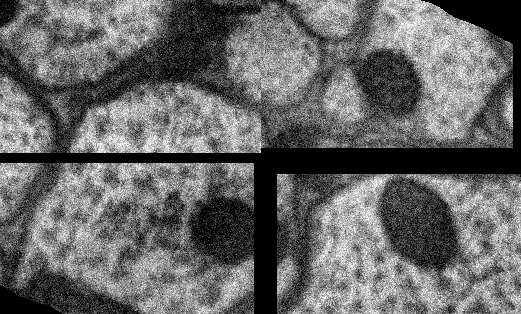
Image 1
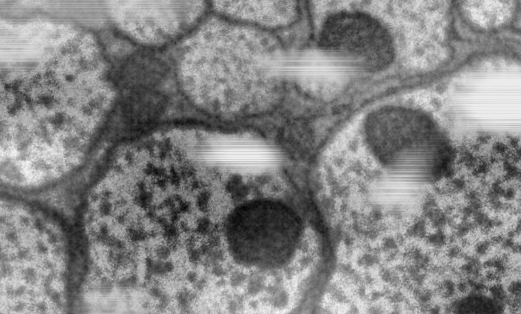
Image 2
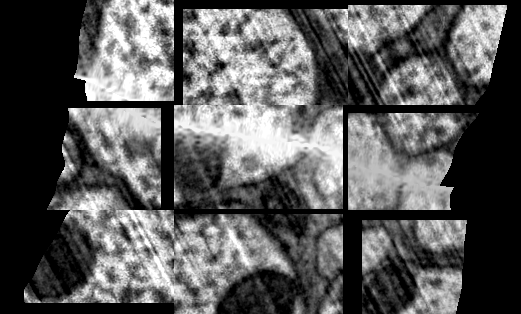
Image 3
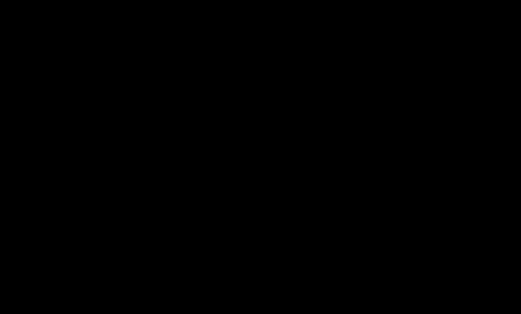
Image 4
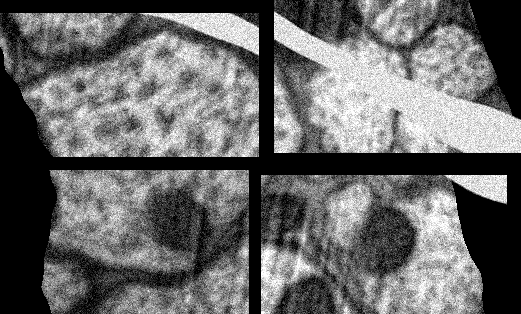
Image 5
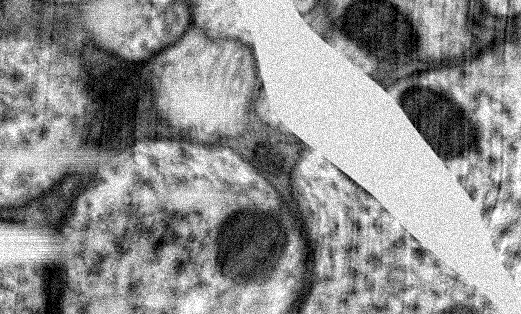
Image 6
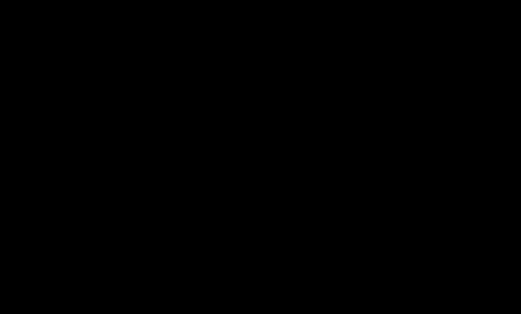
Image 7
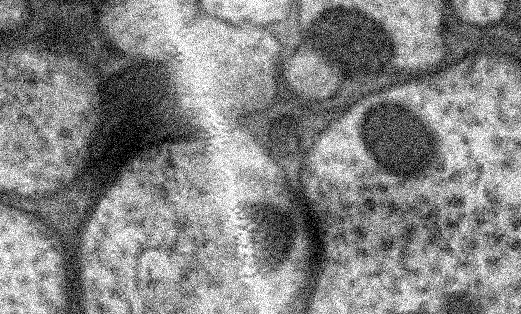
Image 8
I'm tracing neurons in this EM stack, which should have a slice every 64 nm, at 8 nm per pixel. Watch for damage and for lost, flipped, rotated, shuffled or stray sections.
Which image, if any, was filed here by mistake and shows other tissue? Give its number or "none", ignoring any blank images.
none

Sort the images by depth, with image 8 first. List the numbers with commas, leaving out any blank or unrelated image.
8, 6, 2, 1, 5, 3

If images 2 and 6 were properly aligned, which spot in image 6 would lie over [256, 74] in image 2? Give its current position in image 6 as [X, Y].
[226, 96]

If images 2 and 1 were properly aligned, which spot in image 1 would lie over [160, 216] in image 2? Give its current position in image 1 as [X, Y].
[137, 172]

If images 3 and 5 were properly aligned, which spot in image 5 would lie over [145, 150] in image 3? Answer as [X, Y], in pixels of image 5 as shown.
[142, 238]

